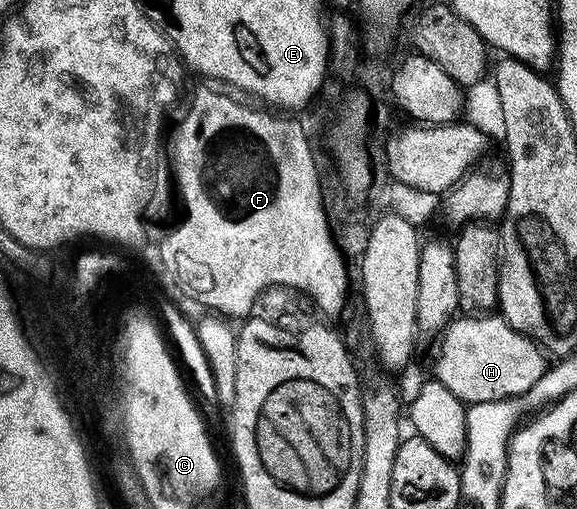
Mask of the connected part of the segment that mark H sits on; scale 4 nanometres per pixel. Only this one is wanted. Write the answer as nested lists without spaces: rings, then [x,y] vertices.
[[[494,312],[455,317],[442,331],[440,341],[433,377],[465,404],[520,397],[529,392],[548,368],[542,347],[513,330]]]

